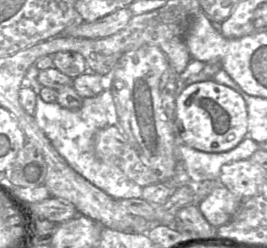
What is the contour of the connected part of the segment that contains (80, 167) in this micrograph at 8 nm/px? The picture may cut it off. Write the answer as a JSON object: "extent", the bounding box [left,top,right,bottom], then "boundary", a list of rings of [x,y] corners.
{"extent":[25,65,143,200],"boundary":[[[32,65],[25,76],[25,85],[31,87],[36,94],[36,108],[34,118],[52,143],[57,152],[78,174],[90,183],[104,191],[116,200],[142,198],[143,187],[129,179],[120,168],[114,164],[106,164],[95,154],[95,135],[107,126],[107,112],[105,111],[100,94],[96,97],[83,98],[83,104],[78,110],[61,107],[57,102],[47,103],[41,95],[41,84],[37,80],[40,70]]]}

